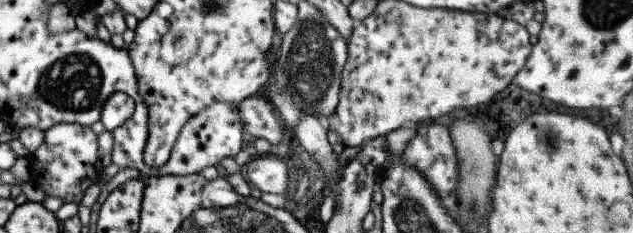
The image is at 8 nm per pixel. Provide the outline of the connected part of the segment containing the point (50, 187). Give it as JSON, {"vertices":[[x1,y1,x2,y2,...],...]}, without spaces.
{"vertices":[[58,123,43,131,40,145,29,154,29,182,40,185,44,195,58,197,62,203,78,203,84,191,100,178,102,165,96,152,96,134,90,126]]}

